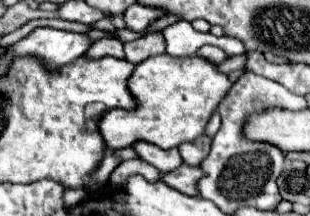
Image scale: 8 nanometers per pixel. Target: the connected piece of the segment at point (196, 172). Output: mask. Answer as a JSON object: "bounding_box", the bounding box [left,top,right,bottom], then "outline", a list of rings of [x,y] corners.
{"bounding_box":[162,164,204,196],"outline":[[[182,164],[180,168],[172,170],[170,174],[164,174],[162,180],[176,188],[178,192],[182,194],[188,194],[188,196],[198,196],[198,180],[204,176],[202,168],[200,166],[188,166],[188,164]]]}

